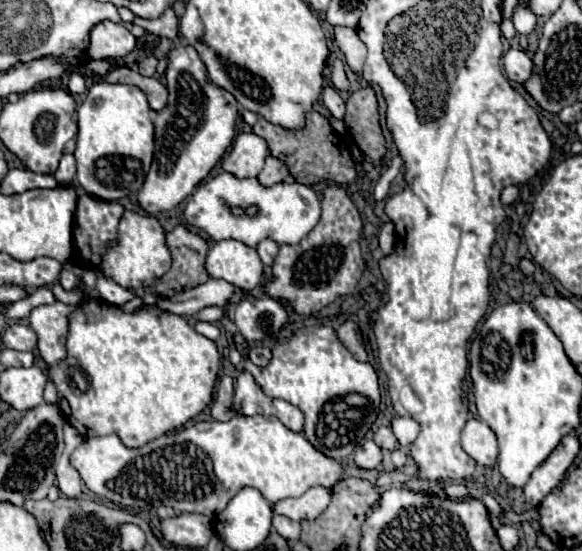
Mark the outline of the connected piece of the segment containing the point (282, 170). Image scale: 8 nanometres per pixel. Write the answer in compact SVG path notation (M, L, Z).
M268 156L268 158L266 158L266 164L264 164L264 168L262 168L262 172L258 174L258 182L260 182L262 186L274 186L274 184L282 182L286 176L288 176L286 166L284 166L280 160Z

